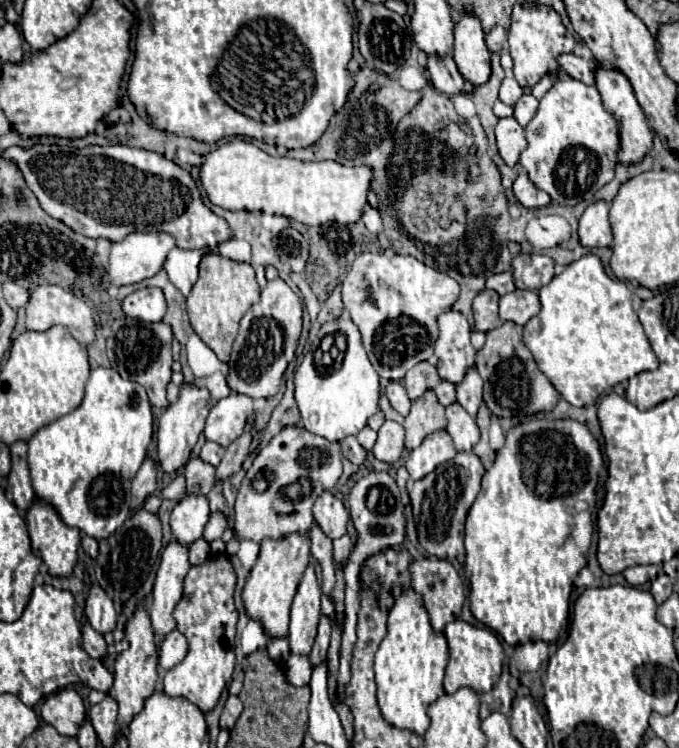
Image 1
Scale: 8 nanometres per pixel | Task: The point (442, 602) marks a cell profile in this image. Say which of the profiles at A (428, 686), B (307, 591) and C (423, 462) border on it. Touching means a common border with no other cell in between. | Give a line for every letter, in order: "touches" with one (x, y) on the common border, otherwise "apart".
A: touches (425, 608)
B: apart
C: apart

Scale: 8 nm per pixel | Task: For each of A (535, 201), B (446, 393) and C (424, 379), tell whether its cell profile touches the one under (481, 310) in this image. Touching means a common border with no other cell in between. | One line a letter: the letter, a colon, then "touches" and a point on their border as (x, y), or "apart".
A: apart
B: apart
C: apart

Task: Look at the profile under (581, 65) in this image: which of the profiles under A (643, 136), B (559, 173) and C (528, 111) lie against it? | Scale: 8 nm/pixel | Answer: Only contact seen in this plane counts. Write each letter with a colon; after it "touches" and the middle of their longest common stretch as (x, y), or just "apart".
A: touches (595, 75)
B: touches (580, 80)
C: apart

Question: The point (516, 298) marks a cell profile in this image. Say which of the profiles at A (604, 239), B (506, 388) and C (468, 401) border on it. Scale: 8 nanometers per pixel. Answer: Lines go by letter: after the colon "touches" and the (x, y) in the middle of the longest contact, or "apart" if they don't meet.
A: apart
B: touches (513, 321)
C: apart

